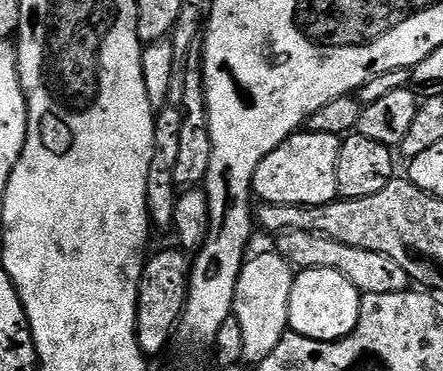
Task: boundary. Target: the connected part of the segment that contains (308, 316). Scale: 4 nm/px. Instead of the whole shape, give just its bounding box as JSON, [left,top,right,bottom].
[288,269,360,341]

